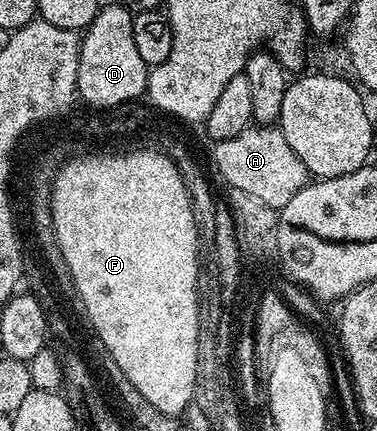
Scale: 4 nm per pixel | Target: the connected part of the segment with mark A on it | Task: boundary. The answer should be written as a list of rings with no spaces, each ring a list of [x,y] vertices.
[[[253,124],[239,130],[233,138],[223,138],[211,148],[212,162],[217,172],[229,182],[229,187],[233,191],[249,193],[267,206],[279,208],[290,204],[290,199],[298,196],[300,189],[310,181],[306,164],[298,160],[294,148],[286,144],[286,136],[282,136],[275,125]]]

